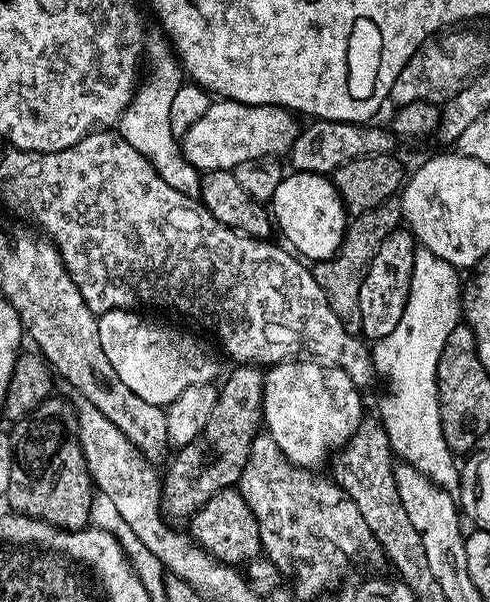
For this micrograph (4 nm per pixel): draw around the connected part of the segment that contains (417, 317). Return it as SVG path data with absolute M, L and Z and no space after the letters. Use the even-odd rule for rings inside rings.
M418 246L403 317L399 317L399 325L395 325L393 332L376 340L371 347L374 372L389 382L389 392L381 399L379 420L393 453L452 495L460 492L461 467L453 464L454 453L443 441L437 370L451 329L463 319L463 279L461 283L457 275L460 275L458 268L443 261L443 257L435 257L431 249Z

